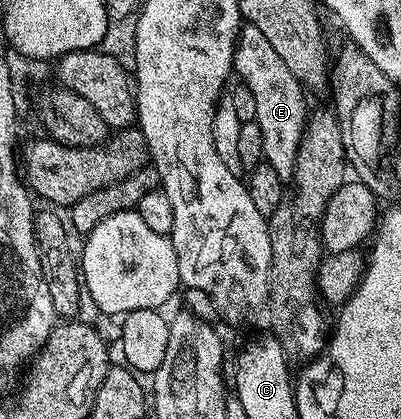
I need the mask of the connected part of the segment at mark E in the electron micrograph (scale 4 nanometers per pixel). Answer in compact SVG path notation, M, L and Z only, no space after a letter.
M244 23L235 40L235 62L233 72L240 76L242 83L253 94L257 101L257 114L253 123L261 126L261 142L263 143L263 159L284 182L290 181L295 165L295 155L299 149L299 140L307 125L309 107L305 89L297 78L293 78L293 70L281 62L277 50L257 30L257 26Z

